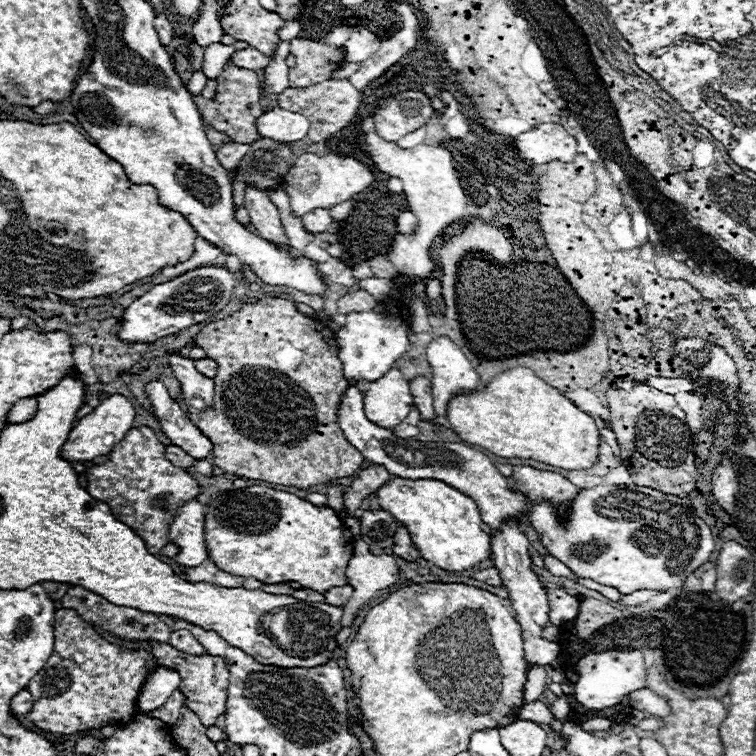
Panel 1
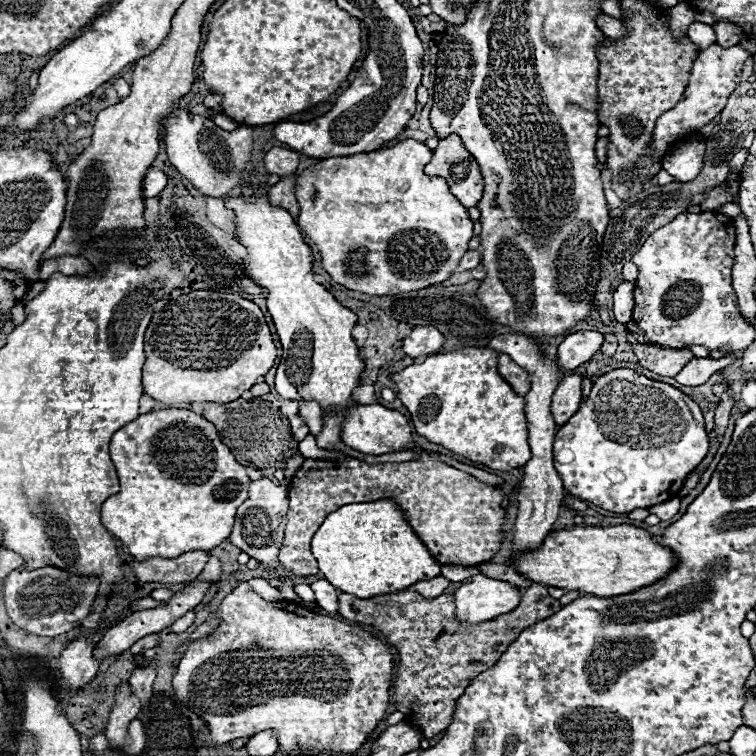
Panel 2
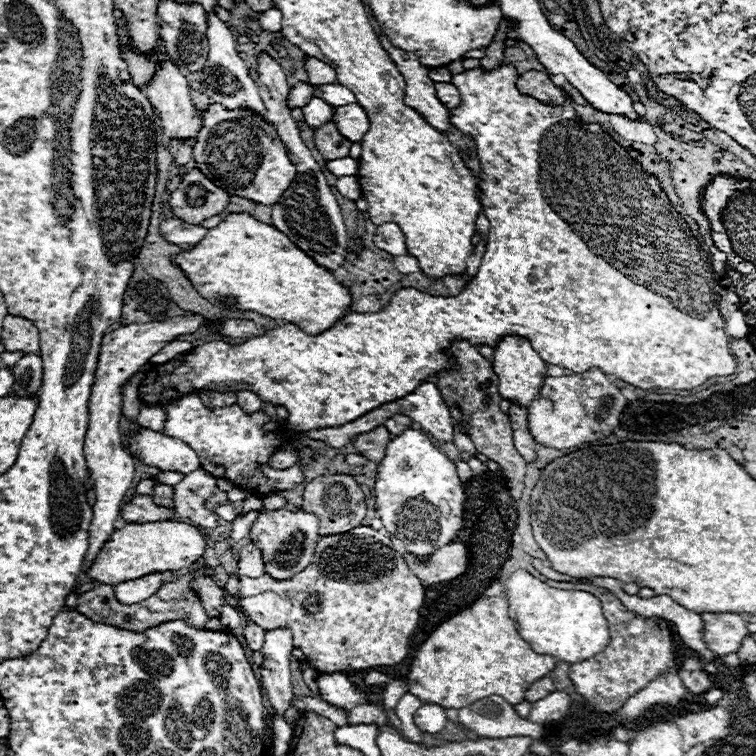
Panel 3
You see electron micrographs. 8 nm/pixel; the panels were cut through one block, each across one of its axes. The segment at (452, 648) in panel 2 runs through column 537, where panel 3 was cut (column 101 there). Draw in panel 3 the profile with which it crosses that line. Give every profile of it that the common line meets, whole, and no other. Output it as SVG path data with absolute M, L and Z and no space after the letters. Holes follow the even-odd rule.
M192 572L182 574L182 576L178 576L170 582L162 582L162 584L164 586L160 586L154 596L150 596L148 600L142 600L140 604L130 604L130 606L124 606L114 598L112 586L100 584L100 586L96 586L96 588L78 596L76 612L84 614L86 618L90 618L94 622L102 622L102 624L132 630L132 632L144 632L144 630L148 630L152 626L158 626L162 622L168 622L168 620L184 620L192 628L206 628L208 614L202 608L196 592L190 586L192 584Z

